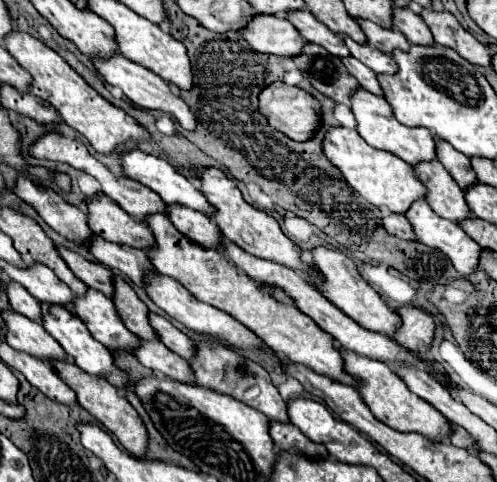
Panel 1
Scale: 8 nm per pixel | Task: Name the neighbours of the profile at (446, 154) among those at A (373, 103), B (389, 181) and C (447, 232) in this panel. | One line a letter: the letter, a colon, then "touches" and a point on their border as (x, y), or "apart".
A: touches (435, 148)
B: apart
C: apart

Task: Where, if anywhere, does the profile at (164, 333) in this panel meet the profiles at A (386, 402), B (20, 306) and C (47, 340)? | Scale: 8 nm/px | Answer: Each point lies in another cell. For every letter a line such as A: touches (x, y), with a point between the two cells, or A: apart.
A: apart
B: apart
C: apart

